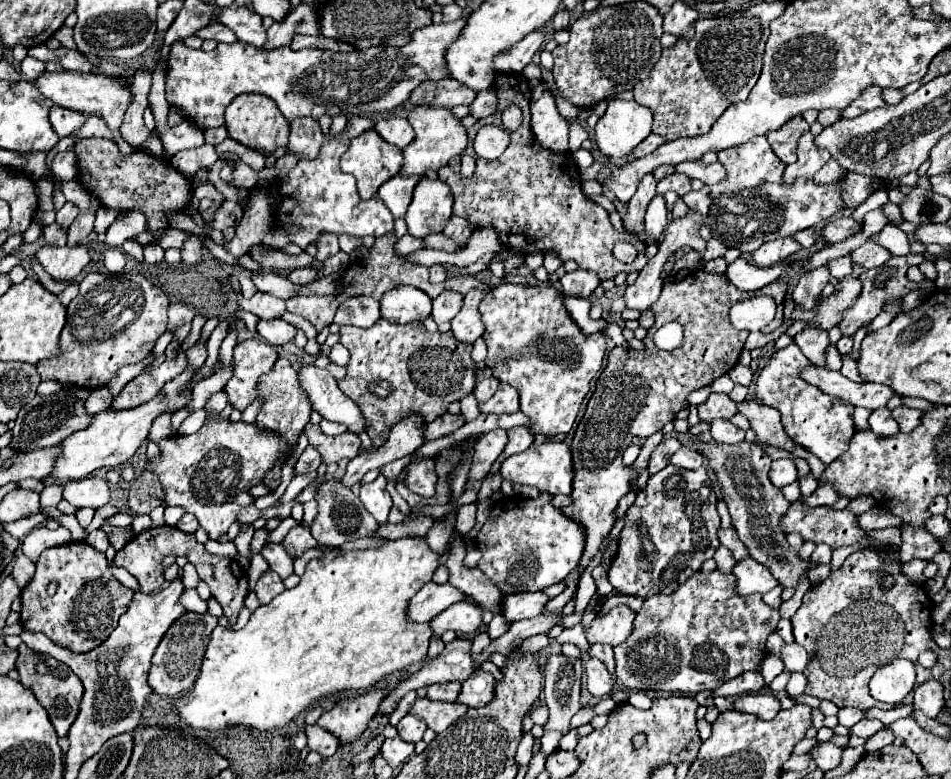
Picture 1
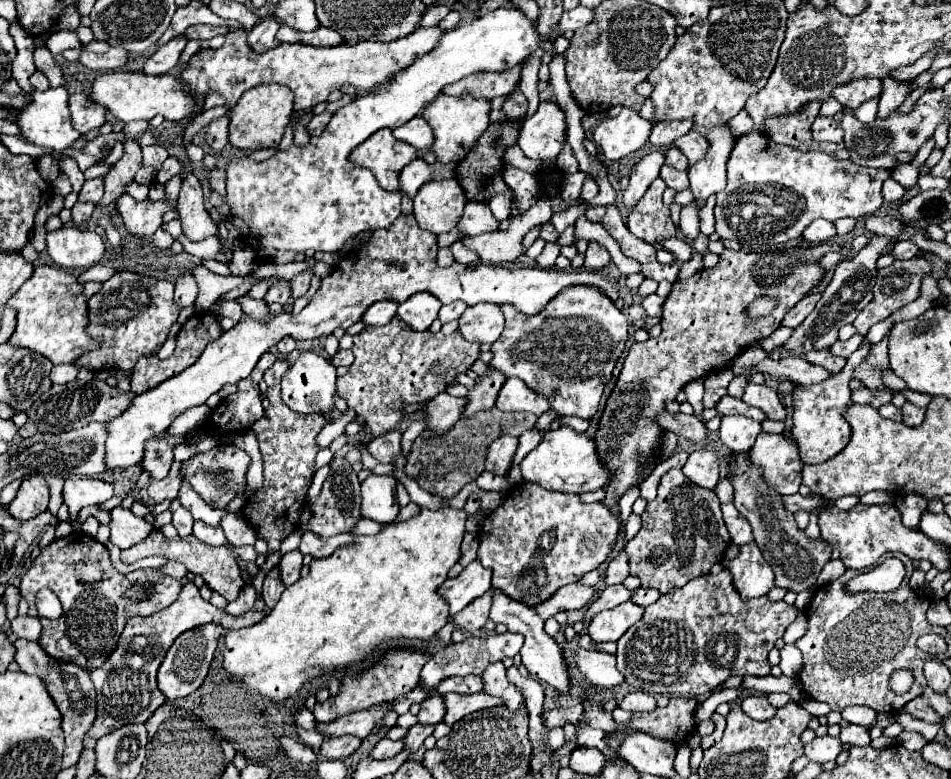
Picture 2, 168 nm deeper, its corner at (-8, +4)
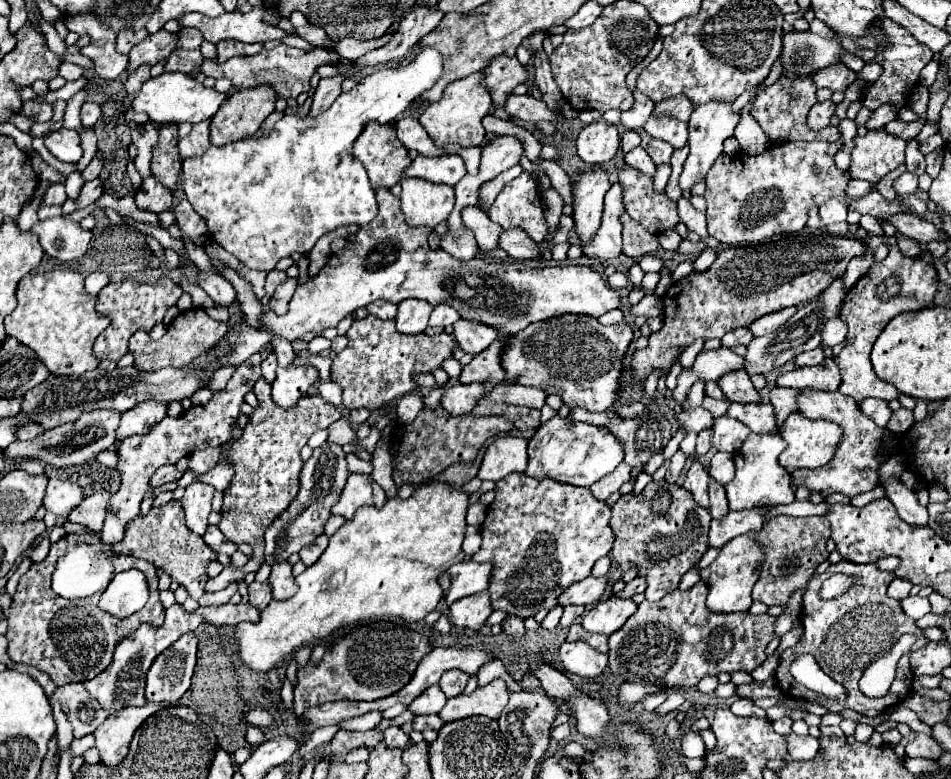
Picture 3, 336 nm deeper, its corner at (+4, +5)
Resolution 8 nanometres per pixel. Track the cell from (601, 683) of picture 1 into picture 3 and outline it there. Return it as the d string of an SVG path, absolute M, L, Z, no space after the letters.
M565 642L559 650L561 666L581 678L595 678L607 668L607 654L597 652L587 642Z

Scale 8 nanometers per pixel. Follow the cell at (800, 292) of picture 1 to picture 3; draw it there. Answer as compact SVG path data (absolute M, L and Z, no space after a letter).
M783 308L781 312L773 312L769 316L757 318L747 328L753 332L753 336L767 336L767 334L775 332L779 326L783 326L795 312L797 312L797 308Z

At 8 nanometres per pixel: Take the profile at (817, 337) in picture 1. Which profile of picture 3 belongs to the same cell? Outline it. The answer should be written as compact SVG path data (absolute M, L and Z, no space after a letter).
M827 358L823 364L813 366L813 368L795 368L791 372L785 372L783 376L777 378L779 386L785 388L819 388L819 390L837 390L841 384L841 374L833 358Z

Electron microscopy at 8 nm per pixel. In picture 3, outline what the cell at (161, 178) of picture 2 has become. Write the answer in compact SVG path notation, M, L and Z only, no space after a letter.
M209 120L193 124L193 130L189 136L179 140L179 154L181 158L189 156L203 156L209 150Z

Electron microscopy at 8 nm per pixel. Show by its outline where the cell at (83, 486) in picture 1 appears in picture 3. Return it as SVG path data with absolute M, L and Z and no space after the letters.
M51 478L47 484L47 492L43 498L43 506L47 512L53 512L61 518L67 518L69 512L83 500L83 492L73 482L63 482Z

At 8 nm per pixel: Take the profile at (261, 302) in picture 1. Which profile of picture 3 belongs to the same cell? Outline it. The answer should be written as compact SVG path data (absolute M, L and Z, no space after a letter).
M273 270L273 272L269 272L269 274L267 274L267 282L265 282L267 296L271 296L271 294L275 292L275 288L277 288L285 278L287 278L287 274L281 272L281 270Z

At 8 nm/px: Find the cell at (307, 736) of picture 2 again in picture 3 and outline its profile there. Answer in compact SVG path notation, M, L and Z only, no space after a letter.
M251 708L245 714L244 721L251 726L266 728L274 724L275 719L266 710L261 708Z

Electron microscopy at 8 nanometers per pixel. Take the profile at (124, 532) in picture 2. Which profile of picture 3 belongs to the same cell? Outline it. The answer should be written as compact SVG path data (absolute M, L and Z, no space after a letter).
M253 354L249 360L245 360L235 374L229 378L227 386L221 392L213 392L213 398L205 406L193 406L191 410L183 412L179 418L163 418L159 424L155 424L147 434L143 436L129 436L117 446L117 472L121 474L123 482L117 494L111 496L109 502L109 514L105 520L105 526L101 530L105 544L115 544L121 540L125 532L125 524L133 520L133 516L139 514L139 504L149 488L149 480L155 474L157 468L165 464L177 464L179 458L189 456L197 450L205 450L209 446L223 446L231 436L231 424L239 416L239 406L243 404L243 398L247 392L253 390L255 382L261 378L261 354Z

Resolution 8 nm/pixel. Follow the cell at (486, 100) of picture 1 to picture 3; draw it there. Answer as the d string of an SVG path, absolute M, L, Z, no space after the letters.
M531 94L525 96L509 96L505 112L511 118L519 118L525 122L539 122L539 120L551 120L553 124L557 124L557 116L553 116L553 112L549 112L549 108L545 108L543 100L535 100Z

